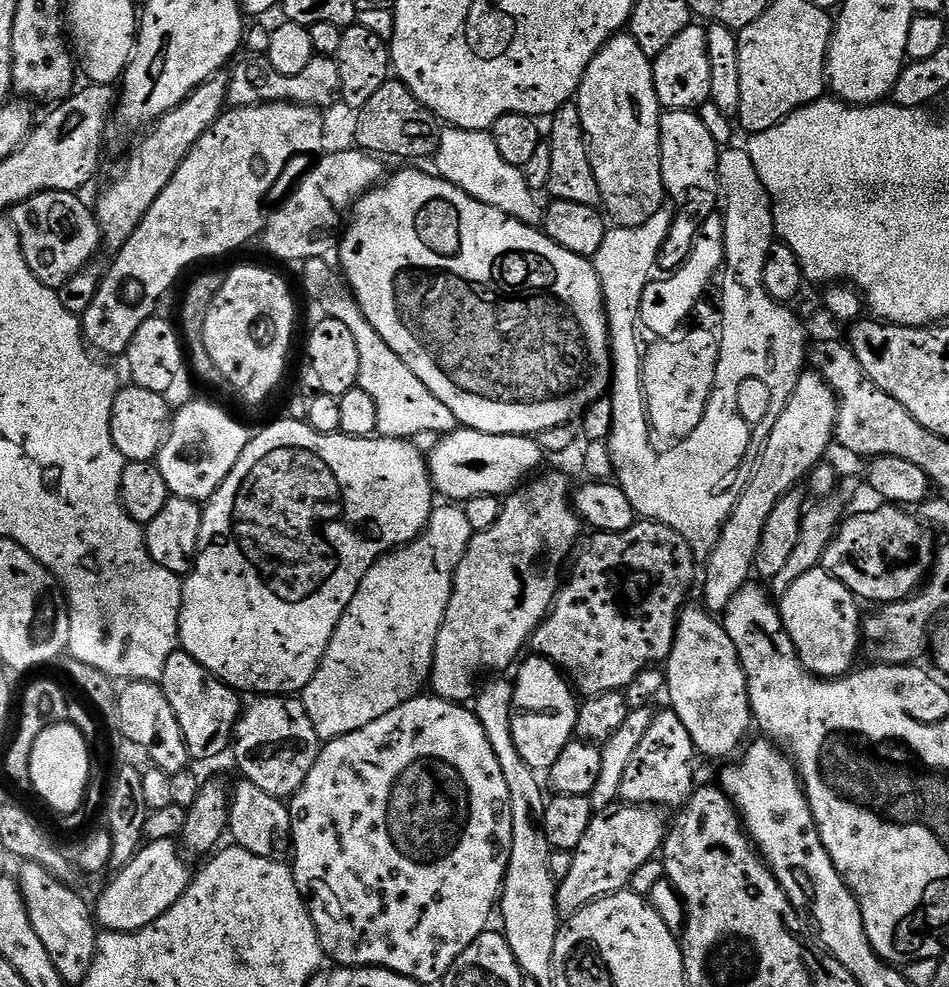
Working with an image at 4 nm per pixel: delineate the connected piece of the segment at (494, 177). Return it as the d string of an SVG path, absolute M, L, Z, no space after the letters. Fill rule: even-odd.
M445 127L438 136L436 146L436 154L434 163L436 163L435 171L441 180L448 180L455 188L459 188L465 195L476 200L479 204L485 204L491 208L496 208L500 212L504 212L507 216L513 216L516 220L521 220L523 224L535 225L538 220L538 208L536 212L537 197L526 186L526 178L521 169L510 166L502 158L502 154L498 154L498 146L494 146L491 131L486 132L466 132L461 128Z

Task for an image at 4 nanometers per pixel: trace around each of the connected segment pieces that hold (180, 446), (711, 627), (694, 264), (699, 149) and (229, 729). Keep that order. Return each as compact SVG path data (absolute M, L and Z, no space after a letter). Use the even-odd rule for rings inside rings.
M192 400L173 411L166 435L154 467L162 474L169 493L178 500L207 502L220 489L222 482L238 466L242 450L246 450L250 439L247 432L228 412L223 412L208 400Z
M685 607L680 613L680 622L676 625L672 653L666 661L666 697L672 703L669 704L671 711L676 712L682 726L686 726L697 753L701 757L709 756L712 760L728 760L740 747L740 751L745 747L749 739L748 731L754 728L746 674L740 665L734 642L728 636L723 623L703 607L692 607Z
M721 213L710 215L704 222L692 248L692 252L684 266L669 280L657 283L656 288L647 296L644 296L643 320L647 321L647 327L656 332L672 332L677 321L685 312L692 310L694 306L705 297L706 288L711 280L723 269L725 258L725 224Z
M668 110L660 117L660 169L667 199L672 200L684 212L700 212L718 196L718 162L721 149L710 138L706 126L702 126L699 115L692 110Z
M178 650L170 654L163 678L158 682L178 718L178 730L186 742L186 750L193 761L216 760L224 751L229 751L235 734L235 724L240 718L241 693L207 672L188 652Z

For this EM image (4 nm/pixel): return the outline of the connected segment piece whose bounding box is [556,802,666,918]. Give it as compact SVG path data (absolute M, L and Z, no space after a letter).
M617 802L610 808L597 811L590 822L590 830L586 830L586 838L578 842L575 852L572 853L574 862L570 865L570 874L559 881L556 890L556 911L561 917L573 916L587 904L600 900L603 896L613 896L616 892L625 891L632 880L632 875L639 868L644 868L652 859L657 859L658 853L663 849L666 839L666 824L664 828L665 813L656 806L641 806L638 804L625 804Z

